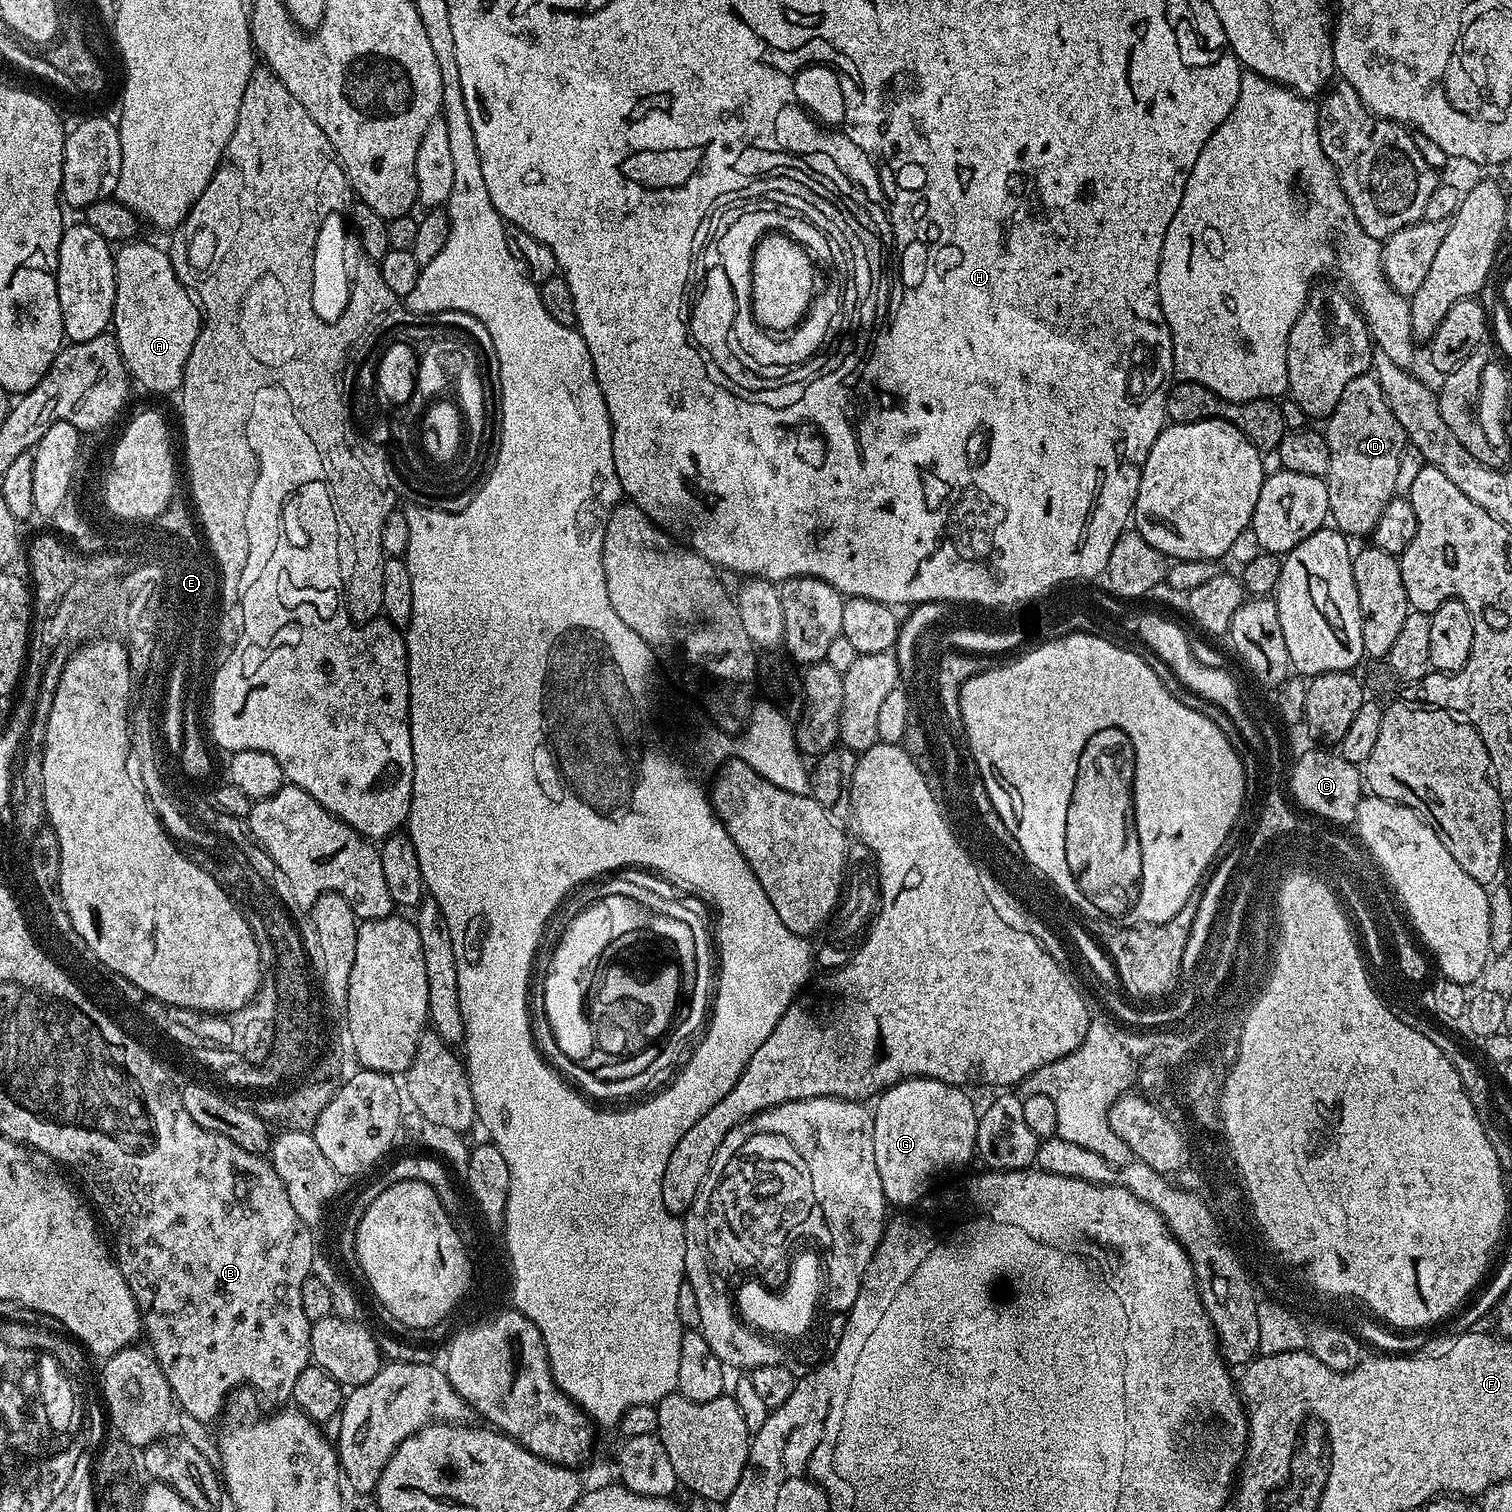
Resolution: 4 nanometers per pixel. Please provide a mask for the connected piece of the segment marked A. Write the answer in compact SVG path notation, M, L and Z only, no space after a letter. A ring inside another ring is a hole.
M140 239L121 243L115 249L116 293L110 328L128 367L129 377L152 392L175 393L184 383L184 367L194 350L194 342L202 327L201 312L193 293L185 288L178 278L171 255L165 249L163 252L162 249Z

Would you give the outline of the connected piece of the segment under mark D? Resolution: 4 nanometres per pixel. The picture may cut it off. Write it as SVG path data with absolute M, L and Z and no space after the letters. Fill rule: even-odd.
M1365 374L1349 382L1338 398L1332 415L1323 429L1330 450L1330 470L1327 474L1330 494L1330 520L1345 536L1367 537L1374 529L1382 510L1396 495L1398 462L1406 447L1406 439L1398 419L1383 396L1376 377Z

